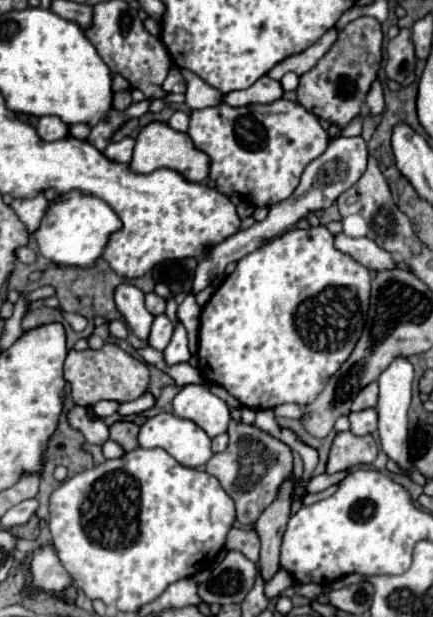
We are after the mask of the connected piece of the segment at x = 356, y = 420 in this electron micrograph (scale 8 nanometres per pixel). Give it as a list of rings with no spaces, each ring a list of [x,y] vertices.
[[[366,408],[366,410],[350,414],[350,430],[356,436],[372,434],[376,430],[376,424],[378,424],[378,412],[376,412],[376,408]]]

